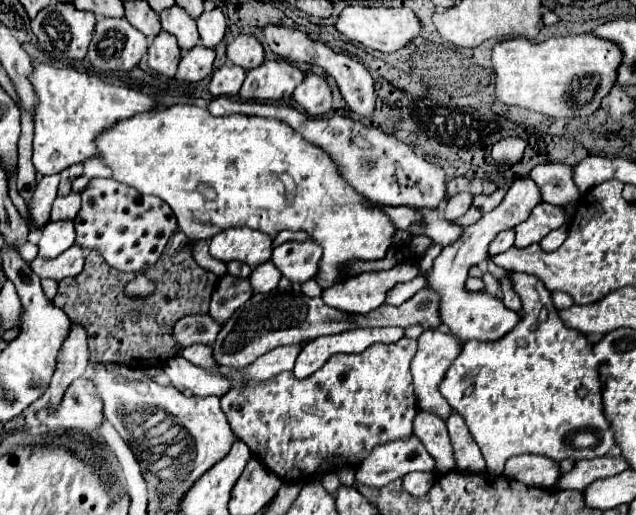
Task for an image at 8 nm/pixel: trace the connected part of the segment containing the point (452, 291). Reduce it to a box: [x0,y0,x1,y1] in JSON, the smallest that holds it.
[429,177,541,343]

